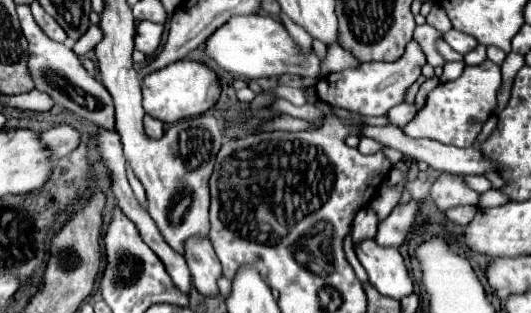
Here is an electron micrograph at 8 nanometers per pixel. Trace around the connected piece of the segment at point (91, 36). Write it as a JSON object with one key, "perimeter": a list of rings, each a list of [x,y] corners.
{"perimeter":[[[89,26],[89,30],[73,44],[73,52],[77,56],[85,56],[95,48],[95,44],[101,40],[101,28],[99,26]]]}

